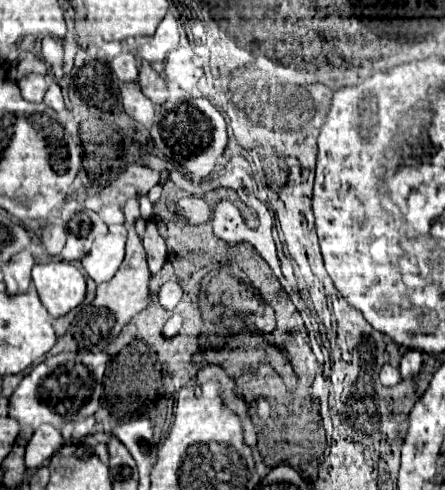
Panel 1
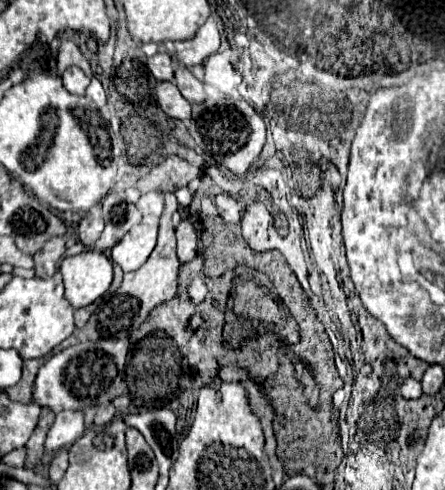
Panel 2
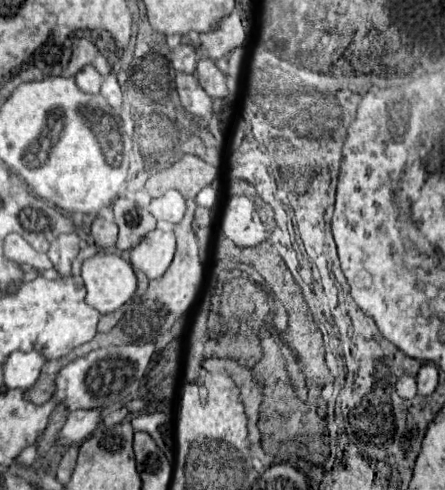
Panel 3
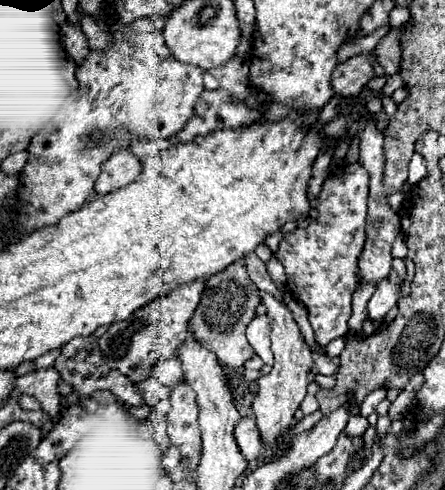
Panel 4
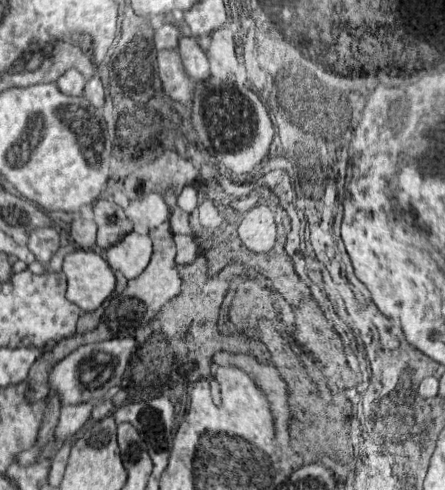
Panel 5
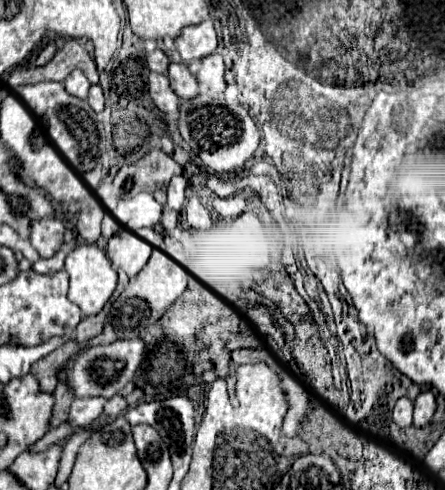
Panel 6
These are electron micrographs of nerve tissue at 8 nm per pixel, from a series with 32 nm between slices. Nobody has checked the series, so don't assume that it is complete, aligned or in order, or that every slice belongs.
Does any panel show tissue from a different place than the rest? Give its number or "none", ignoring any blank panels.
4

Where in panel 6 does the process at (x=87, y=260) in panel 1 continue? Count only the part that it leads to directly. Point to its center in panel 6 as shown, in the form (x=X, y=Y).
(x=131, y=250)

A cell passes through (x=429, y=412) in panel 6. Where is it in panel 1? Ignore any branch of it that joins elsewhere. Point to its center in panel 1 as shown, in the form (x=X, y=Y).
(x=410, y=366)

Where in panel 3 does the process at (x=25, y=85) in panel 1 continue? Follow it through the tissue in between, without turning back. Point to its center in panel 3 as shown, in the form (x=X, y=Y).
(x=90, y=80)

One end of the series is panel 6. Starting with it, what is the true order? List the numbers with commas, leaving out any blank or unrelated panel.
6, 5, 3, 2, 1

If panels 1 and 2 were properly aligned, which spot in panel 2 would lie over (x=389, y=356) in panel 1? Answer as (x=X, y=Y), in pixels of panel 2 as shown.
(x=411, y=368)

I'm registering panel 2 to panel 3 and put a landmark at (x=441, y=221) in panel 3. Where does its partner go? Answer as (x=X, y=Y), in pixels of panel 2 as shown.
(x=444, y=222)

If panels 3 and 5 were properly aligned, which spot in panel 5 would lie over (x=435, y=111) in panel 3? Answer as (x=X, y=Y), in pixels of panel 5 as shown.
(x=434, y=111)

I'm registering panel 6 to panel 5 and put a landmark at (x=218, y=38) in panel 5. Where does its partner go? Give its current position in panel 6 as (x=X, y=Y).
(x=209, y=65)

